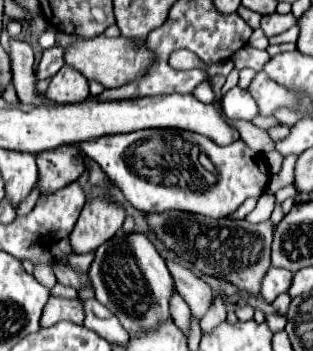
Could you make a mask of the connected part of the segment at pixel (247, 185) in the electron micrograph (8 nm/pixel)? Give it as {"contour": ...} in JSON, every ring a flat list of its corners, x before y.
{"contour":[[138,130,132,134,110,134,80,144,80,150,100,164,108,178,124,192,126,200,142,212,164,212,170,208,202,214,208,218,230,216,246,198,260,198,268,186,270,172,262,152,252,150,244,140,216,146,214,140,188,130]]}

